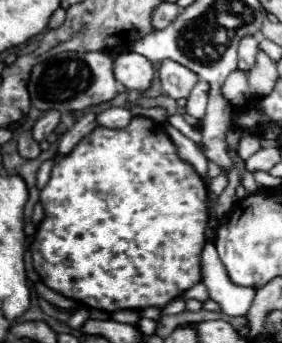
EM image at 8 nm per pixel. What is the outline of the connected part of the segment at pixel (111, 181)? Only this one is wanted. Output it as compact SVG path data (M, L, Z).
M137 115L123 129L95 127L87 137L83 137L73 147L73 151L69 155L65 155L59 163L53 165L51 179L41 189L39 201L43 205L45 217L43 217L39 229L37 229L35 241L31 243L33 267L47 287L51 287L53 291L77 301L79 305L99 309L99 311L107 311L107 313L113 313L113 311L119 311L119 309L135 309L135 311L141 311L141 309L147 309L147 307L163 309L169 301L183 295L187 289L191 289L193 285L197 285L201 281L201 251L203 251L203 245L207 241L205 229L207 229L207 223L209 223L207 187L205 187L203 179L195 173L195 169L177 157L175 145L167 137L163 125L159 125L157 121L153 121L149 117Z

